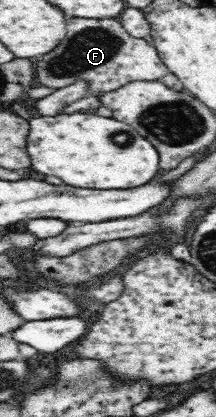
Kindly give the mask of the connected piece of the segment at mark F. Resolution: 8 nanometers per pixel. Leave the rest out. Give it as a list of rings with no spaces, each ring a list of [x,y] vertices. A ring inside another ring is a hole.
[[[71,17],[65,25],[66,37],[36,61],[36,85],[57,90],[76,81],[85,81],[91,95],[101,97],[130,81],[158,81],[171,72],[155,46],[142,38],[132,37],[117,18]]]

